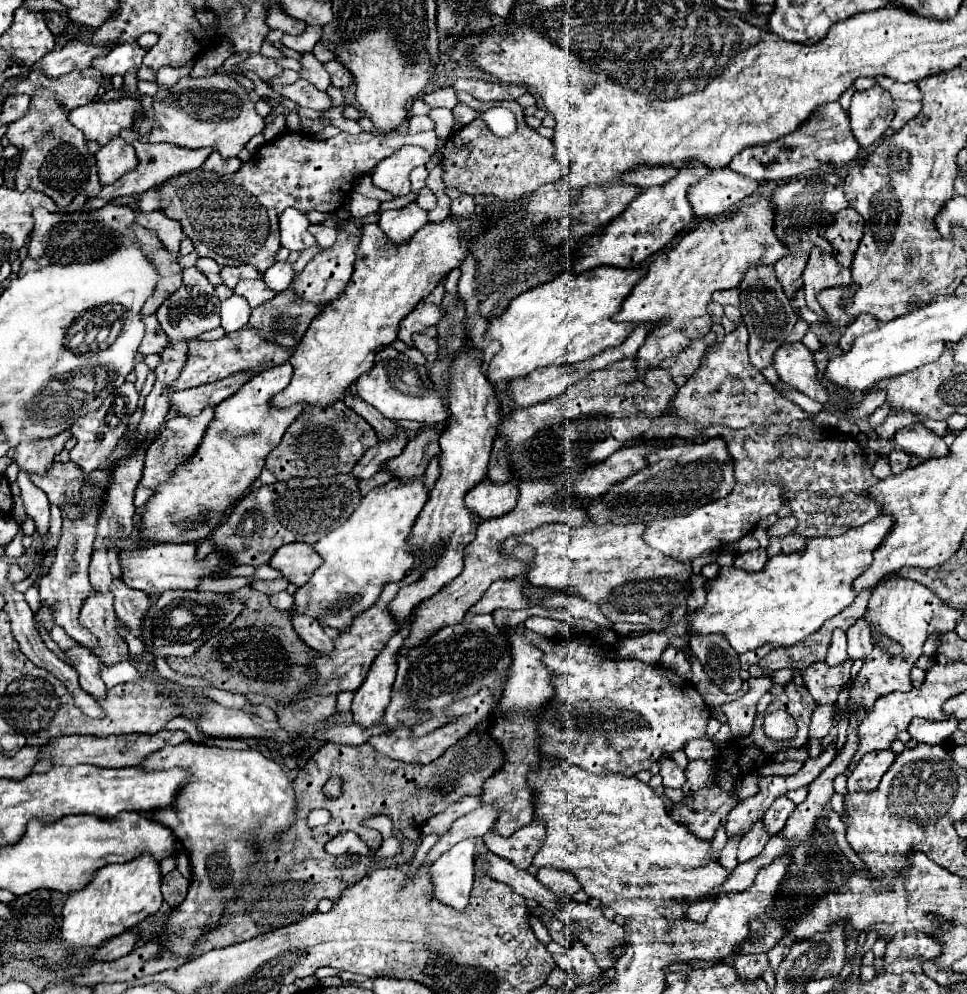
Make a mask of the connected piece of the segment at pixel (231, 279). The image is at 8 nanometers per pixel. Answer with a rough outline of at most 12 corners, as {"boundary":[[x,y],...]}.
{"boundary":[[251,264],[225,266],[221,278],[235,288],[241,278],[263,278]]}

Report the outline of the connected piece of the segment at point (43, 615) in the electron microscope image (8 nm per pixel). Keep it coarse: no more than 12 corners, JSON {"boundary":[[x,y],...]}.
{"boundary":[[41,606],[35,612],[39,622],[45,632],[53,628],[53,612]]}

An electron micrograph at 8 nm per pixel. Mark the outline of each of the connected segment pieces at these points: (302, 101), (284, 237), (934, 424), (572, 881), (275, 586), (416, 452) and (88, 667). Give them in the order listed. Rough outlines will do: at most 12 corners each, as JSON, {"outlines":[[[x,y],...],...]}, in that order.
{"outlines":[[[307,80],[289,86],[275,86],[297,106],[313,110],[331,108],[327,92],[317,90]],[[293,208],[281,214],[281,244],[303,252],[317,244],[307,216]],[[945,420],[923,422],[937,436],[947,436],[949,426]],[[539,868],[535,876],[557,898],[581,890],[577,878],[557,868]],[[255,580],[255,590],[269,596],[285,590],[289,580]],[[447,424],[421,430],[385,464],[395,478],[419,478],[439,454]],[[73,646],[67,656],[79,672],[81,688],[105,698],[101,662],[85,646]]]}

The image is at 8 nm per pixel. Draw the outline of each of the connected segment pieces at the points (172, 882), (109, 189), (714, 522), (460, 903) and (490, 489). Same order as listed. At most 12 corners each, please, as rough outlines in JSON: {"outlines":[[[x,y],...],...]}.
{"outlines":[[[179,870],[163,876],[161,892],[171,908],[185,900],[189,880]],[[121,132],[139,158],[133,172],[87,198],[101,208],[117,196],[147,192],[169,176],[199,168],[211,154],[173,144],[139,142]],[[735,484],[689,516],[649,524],[645,542],[691,562],[743,538],[785,498]],[[475,838],[447,850],[431,868],[433,898],[469,906]],[[481,480],[465,496],[467,508],[483,520],[515,508],[515,484]]]}

